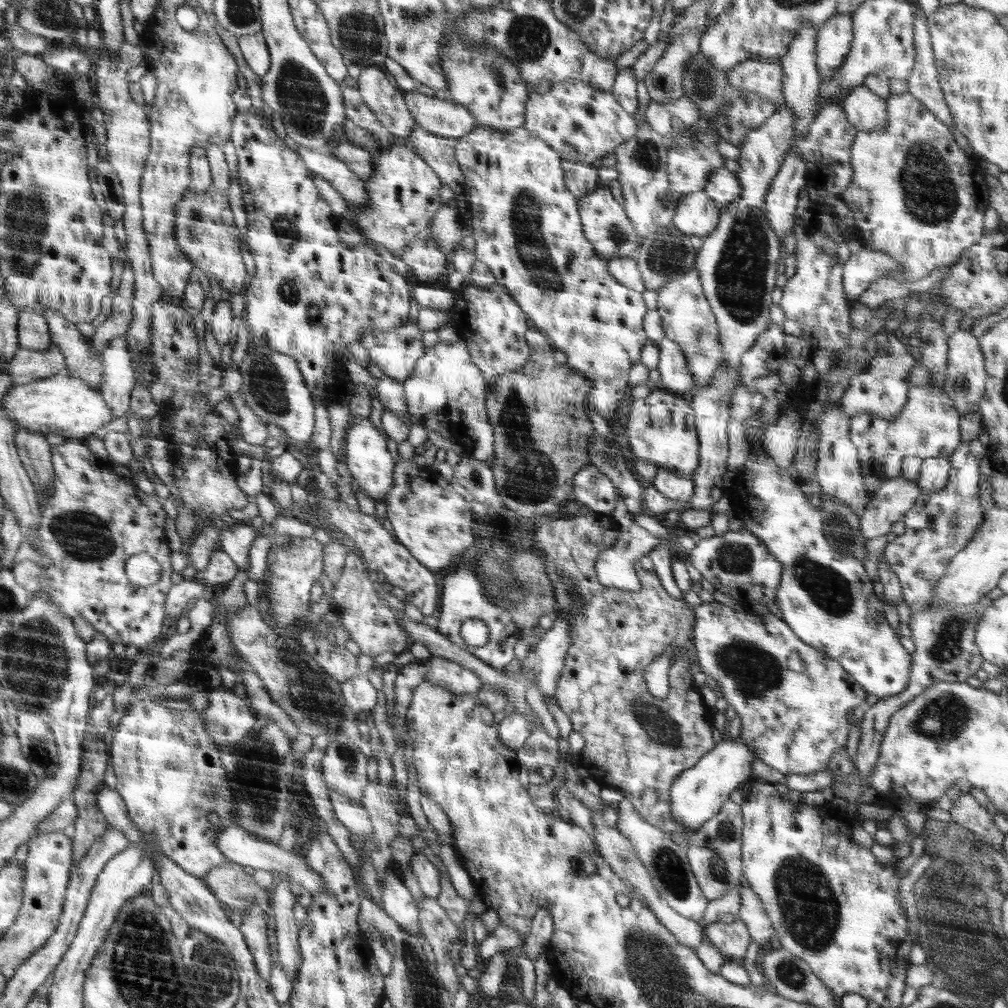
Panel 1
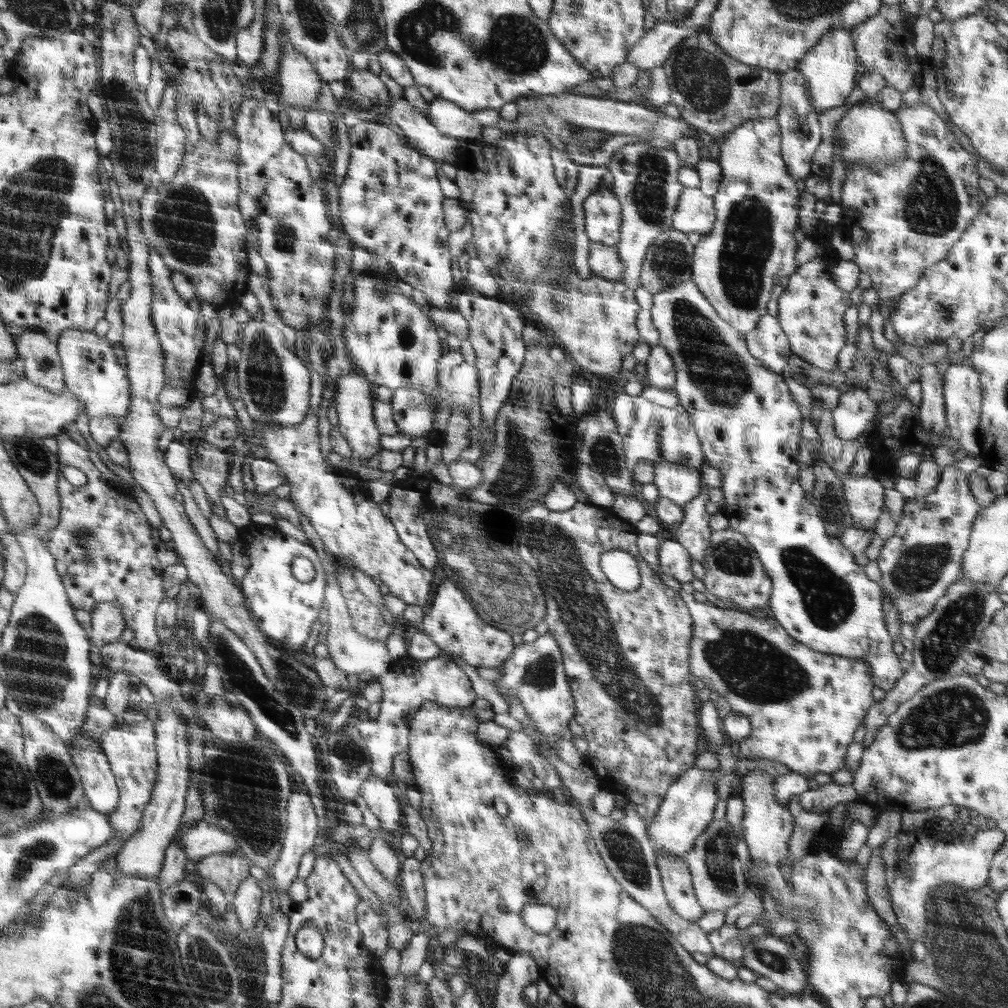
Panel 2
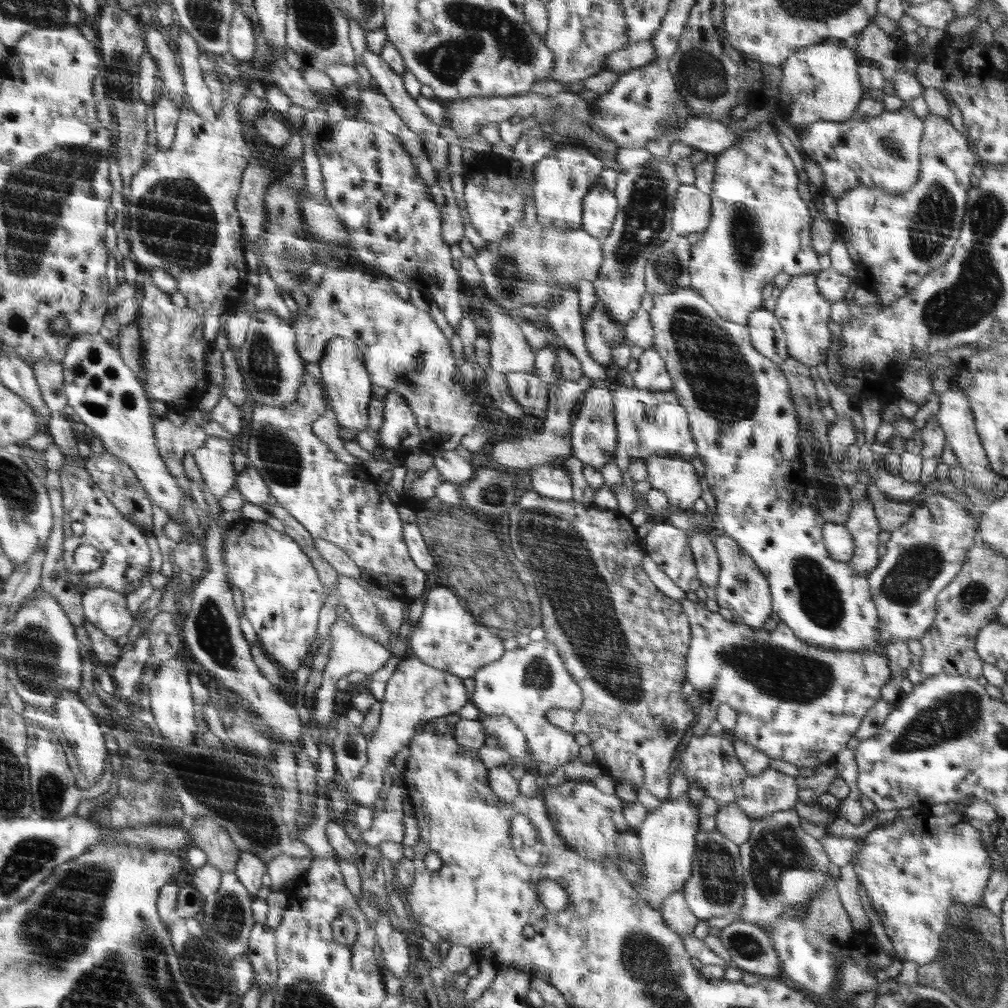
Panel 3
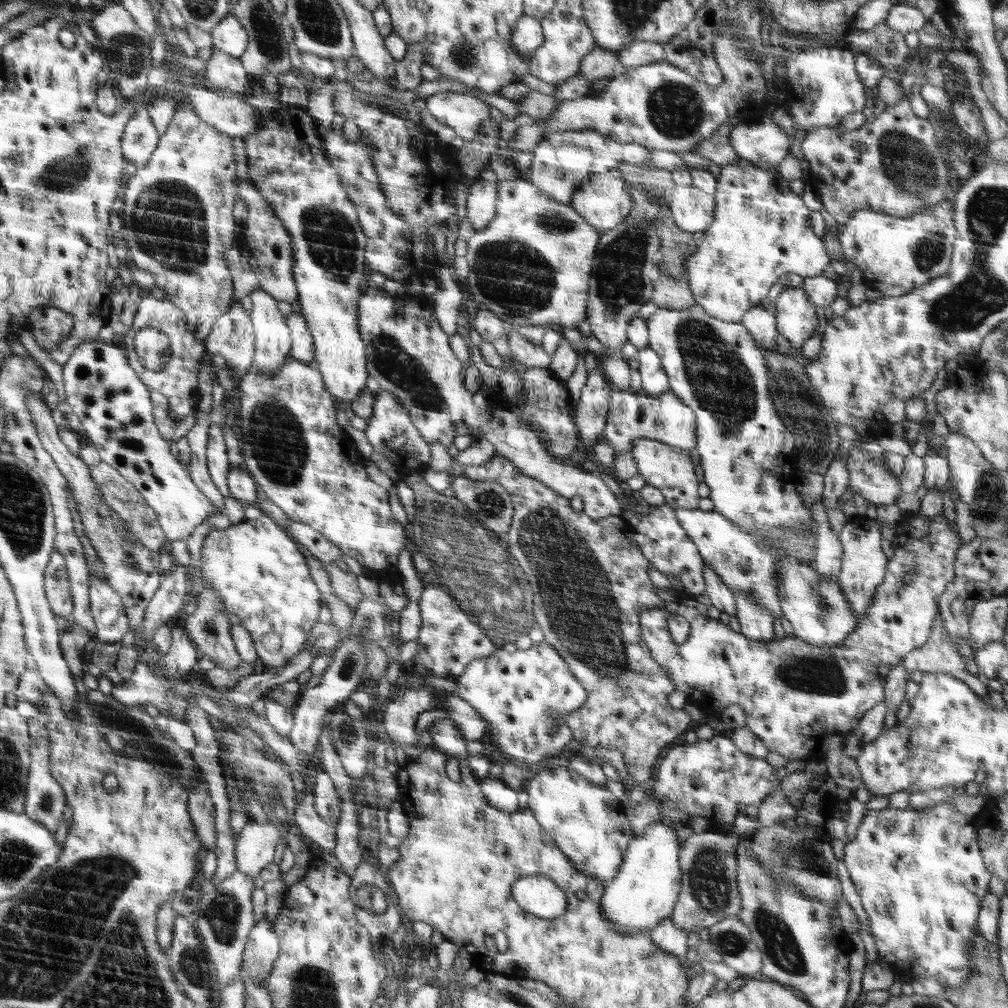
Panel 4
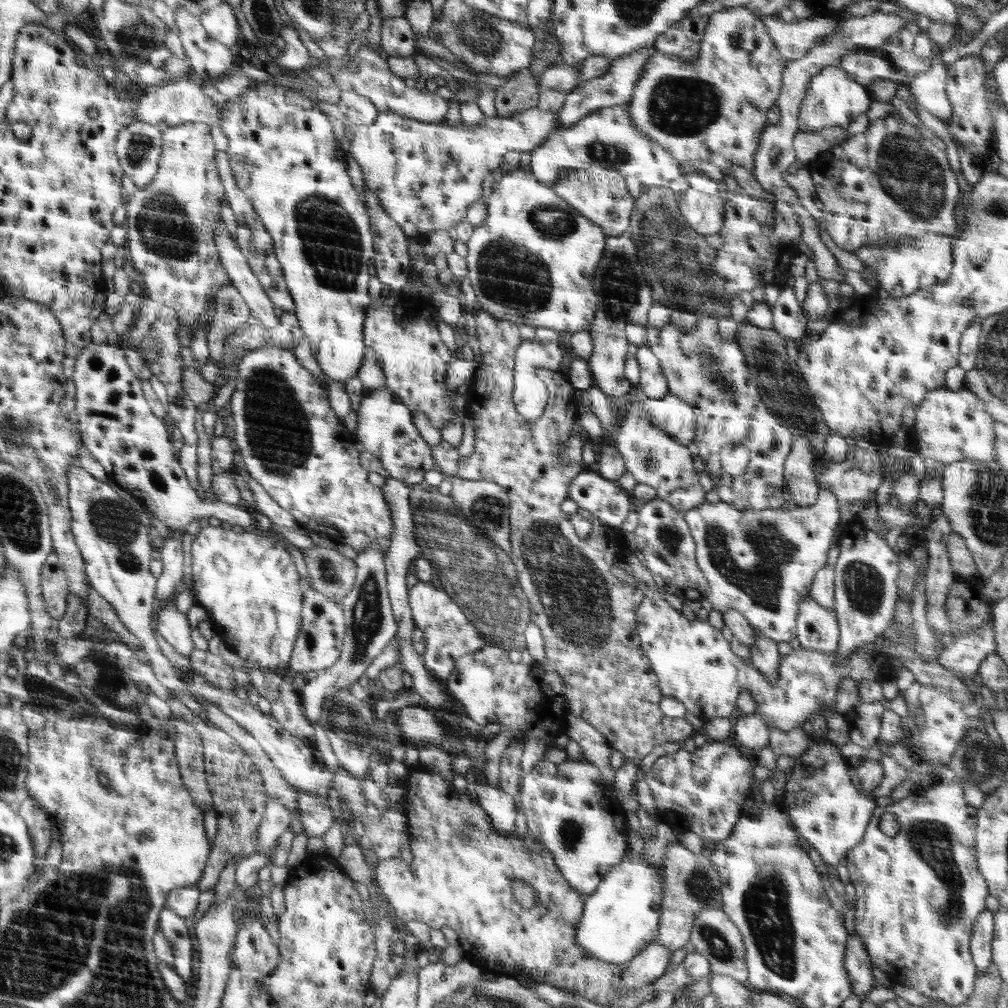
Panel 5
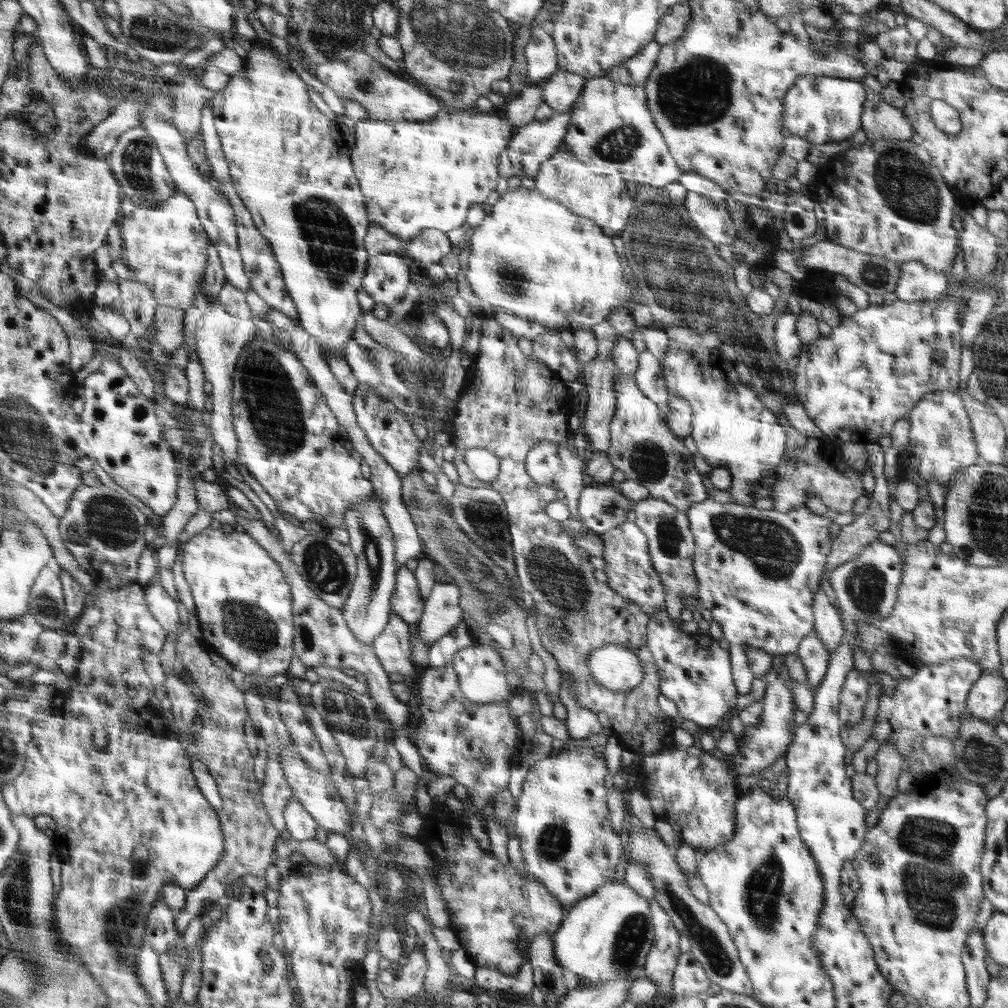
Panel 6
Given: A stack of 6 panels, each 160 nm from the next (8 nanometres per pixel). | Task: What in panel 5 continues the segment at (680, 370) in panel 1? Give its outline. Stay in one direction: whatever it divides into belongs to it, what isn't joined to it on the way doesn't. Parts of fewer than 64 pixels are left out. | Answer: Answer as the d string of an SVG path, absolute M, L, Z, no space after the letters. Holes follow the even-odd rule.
M644 344L638 347L635 354L640 365L639 387L646 394L647 398L659 399L669 393L667 380L660 361L651 351L651 348Z

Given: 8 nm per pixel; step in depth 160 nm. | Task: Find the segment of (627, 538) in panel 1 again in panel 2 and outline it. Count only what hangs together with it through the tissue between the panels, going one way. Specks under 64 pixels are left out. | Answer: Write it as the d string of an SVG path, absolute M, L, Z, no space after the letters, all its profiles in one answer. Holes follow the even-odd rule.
M701 477L700 494L684 505L685 518L672 537L686 548L691 560L700 563L705 561L711 535L711 529L708 527L709 514L705 509L706 502L709 501L708 487ZM614 549L600 559L602 572L618 588L631 591L641 586L641 572L636 559L625 551Z

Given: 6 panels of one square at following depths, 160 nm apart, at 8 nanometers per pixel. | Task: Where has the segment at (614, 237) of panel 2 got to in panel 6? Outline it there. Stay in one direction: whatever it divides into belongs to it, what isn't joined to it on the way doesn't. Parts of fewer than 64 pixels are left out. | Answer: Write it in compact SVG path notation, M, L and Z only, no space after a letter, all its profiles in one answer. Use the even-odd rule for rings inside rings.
M562 144L546 162L540 164L533 180L540 195L554 199L573 214L593 221L604 234L615 237L627 228L634 200L627 194L626 182L633 180L624 180L620 170L614 170L614 174L595 174Z

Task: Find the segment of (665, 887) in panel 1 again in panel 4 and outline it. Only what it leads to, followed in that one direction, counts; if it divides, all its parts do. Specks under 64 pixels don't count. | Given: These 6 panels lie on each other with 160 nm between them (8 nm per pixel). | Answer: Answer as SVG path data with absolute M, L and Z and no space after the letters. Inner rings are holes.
M672 916L662 920L658 926L650 930L650 940L657 946L681 962L686 961L686 952L688 952L688 934L681 928L674 926Z

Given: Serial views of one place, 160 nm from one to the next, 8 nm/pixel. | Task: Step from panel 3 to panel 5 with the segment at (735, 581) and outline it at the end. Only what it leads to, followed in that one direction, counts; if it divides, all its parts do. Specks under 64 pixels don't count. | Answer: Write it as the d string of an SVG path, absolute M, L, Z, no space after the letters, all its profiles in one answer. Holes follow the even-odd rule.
M753 630L756 643L750 647L752 665L758 669L768 682L778 679L778 663L780 663L780 652L778 652L777 642L760 635L758 630Z

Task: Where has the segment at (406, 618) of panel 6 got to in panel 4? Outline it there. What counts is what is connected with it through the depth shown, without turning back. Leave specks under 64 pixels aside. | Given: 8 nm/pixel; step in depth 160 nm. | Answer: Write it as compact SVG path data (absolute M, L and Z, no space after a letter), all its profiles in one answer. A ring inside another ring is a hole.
M440 586L423 588L418 606L422 624L417 639L416 660L430 670L432 675L454 681L460 674L464 674L466 666L471 664L472 660L482 661L498 650L478 624L471 621L464 609L460 608L456 600L450 594L446 594Z

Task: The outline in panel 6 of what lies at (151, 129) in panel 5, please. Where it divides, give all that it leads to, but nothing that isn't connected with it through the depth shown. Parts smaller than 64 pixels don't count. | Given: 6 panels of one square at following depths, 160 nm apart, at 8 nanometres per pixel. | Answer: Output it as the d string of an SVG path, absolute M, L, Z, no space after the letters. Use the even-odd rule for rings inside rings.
M132 127L120 134L112 154L107 157L112 173L116 174L116 180L124 184L124 196L130 198L136 206L142 208L154 207L164 203L174 195L173 180L168 175L168 168L154 139L141 127Z

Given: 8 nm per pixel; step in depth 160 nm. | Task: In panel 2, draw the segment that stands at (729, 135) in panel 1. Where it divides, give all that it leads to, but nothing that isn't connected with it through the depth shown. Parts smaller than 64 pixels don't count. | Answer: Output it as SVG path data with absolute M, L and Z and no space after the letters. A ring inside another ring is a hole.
M708 26L675 46L661 70L670 87L670 103L678 108L680 116L691 126L715 138L724 139L746 121L777 114L780 77L775 71L747 65L728 56L712 40Z

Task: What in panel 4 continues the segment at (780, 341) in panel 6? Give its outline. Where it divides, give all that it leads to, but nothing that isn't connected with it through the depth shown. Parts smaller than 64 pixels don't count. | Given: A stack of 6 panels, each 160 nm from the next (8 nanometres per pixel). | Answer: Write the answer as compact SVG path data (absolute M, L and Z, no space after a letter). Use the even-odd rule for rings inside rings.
M787 288L775 301L777 332L786 338L798 351L818 328L816 305L808 301L804 288Z

